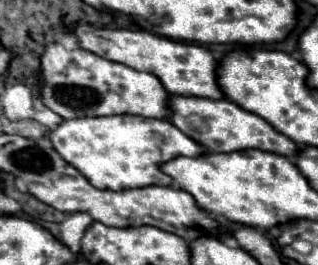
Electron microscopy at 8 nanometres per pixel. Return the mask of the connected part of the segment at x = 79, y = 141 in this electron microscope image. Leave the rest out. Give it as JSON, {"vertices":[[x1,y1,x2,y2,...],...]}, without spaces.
{"vertices":[[93,116,63,120,55,130,47,134,57,154,79,170,95,188,125,190,143,186,169,186,173,180,159,170,159,164,175,156,203,154,203,146,197,146,191,138,185,138,165,118,141,118,141,116]]}

